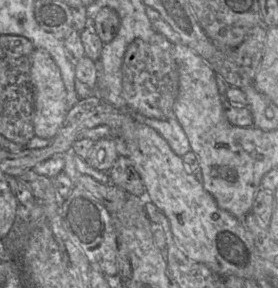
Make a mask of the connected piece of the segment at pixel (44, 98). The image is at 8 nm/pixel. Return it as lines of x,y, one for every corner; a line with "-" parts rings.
34,50
30,78
34,93
34,133
43,139
53,139
69,110
60,69
46,50

